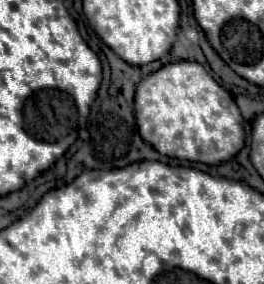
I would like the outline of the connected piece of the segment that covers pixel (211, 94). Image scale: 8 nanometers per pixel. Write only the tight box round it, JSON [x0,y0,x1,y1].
[133,62,243,166]

